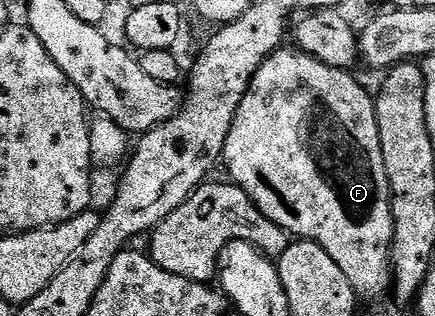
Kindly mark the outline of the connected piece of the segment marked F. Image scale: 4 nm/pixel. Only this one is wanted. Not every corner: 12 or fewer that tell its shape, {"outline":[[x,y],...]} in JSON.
{"outline":[[278,49],[225,142],[228,178],[317,243],[358,300],[391,287],[377,108]]}

